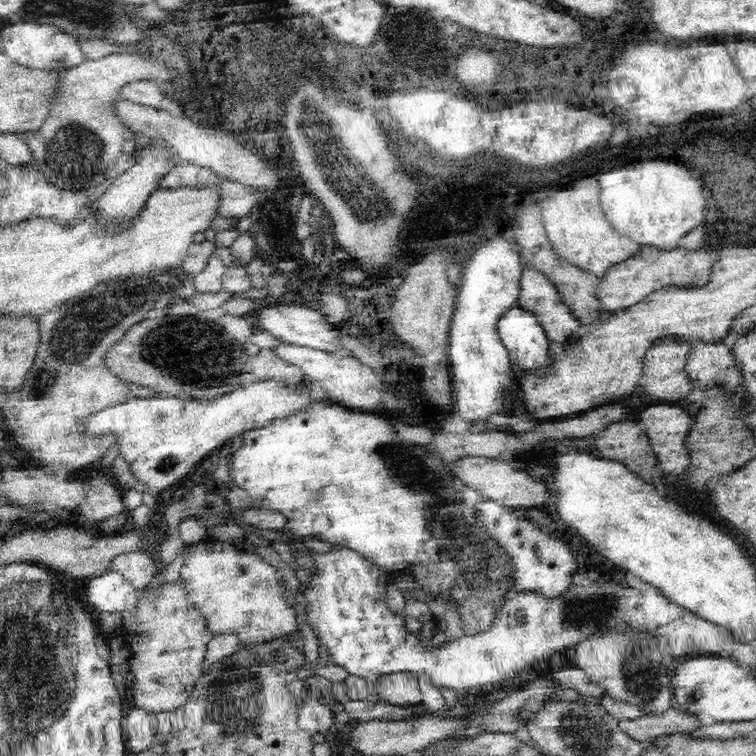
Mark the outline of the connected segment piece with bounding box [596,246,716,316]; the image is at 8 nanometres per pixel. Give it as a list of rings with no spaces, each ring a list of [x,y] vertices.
[[[642,248],[636,256],[612,266],[606,270],[606,276],[598,284],[598,306],[606,314],[624,312],[626,308],[632,308],[634,304],[648,298],[652,292],[658,292],[662,288],[684,288],[684,290],[696,290],[704,288],[712,278],[712,262],[716,256],[712,256],[710,250],[700,248],[698,252],[686,250],[686,248],[674,248],[670,252],[656,250],[656,248]]]

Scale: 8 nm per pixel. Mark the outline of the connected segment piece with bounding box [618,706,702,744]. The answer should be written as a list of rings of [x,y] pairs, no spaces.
[[[672,706],[672,710],[668,710],[666,714],[660,714],[660,716],[640,716],[634,720],[624,720],[618,724],[618,728],[626,736],[634,738],[636,742],[648,744],[660,736],[690,734],[690,732],[702,728],[702,722],[698,722],[698,718],[688,716],[686,712],[676,710]]]

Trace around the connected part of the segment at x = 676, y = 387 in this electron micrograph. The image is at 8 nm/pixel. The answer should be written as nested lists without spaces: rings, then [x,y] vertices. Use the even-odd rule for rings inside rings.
[[[662,338],[644,356],[644,368],[640,376],[642,392],[654,398],[672,398],[674,402],[686,400],[692,392],[686,376],[692,344],[678,342],[676,338]]]

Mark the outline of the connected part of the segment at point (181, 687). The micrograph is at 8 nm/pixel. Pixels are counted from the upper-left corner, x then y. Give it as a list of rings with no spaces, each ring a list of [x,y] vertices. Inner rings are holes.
[[[178,580],[176,584],[170,582],[166,586],[160,584],[160,588],[156,586],[154,590],[146,590],[142,594],[142,598],[136,604],[136,610],[132,612],[124,612],[122,614],[122,636],[126,638],[130,650],[132,650],[132,658],[130,658],[130,672],[134,674],[134,706],[130,710],[144,710],[150,716],[158,716],[162,712],[174,712],[178,708],[182,708],[188,698],[192,696],[196,682],[204,676],[202,674],[202,660],[208,648],[208,642],[212,642],[214,638],[208,636],[208,620],[198,612],[198,608],[190,606],[186,600],[186,590],[184,590],[184,582]]]

